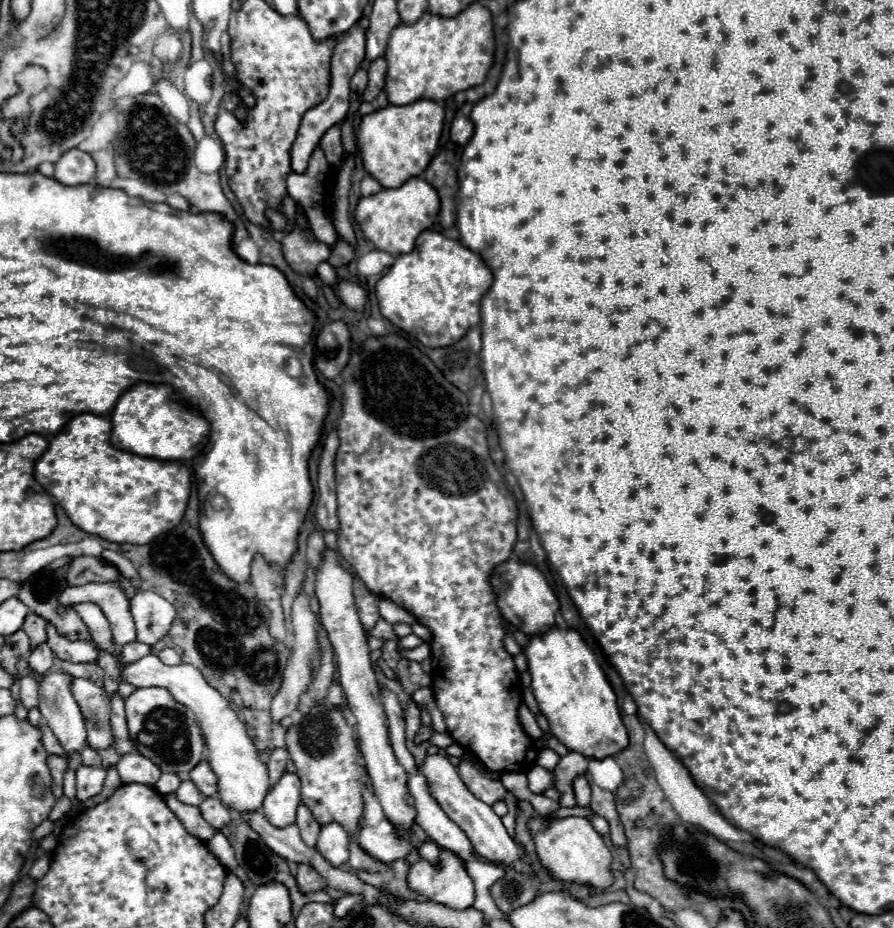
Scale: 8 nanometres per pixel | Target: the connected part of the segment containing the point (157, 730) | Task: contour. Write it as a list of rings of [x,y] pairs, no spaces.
[[[142,687],[142,689],[136,689],[126,699],[126,719],[128,719],[130,739],[132,739],[134,745],[138,745],[136,751],[140,755],[144,755],[146,759],[150,759],[150,761],[158,761],[154,765],[158,765],[162,771],[176,773],[176,775],[188,775],[204,759],[204,753],[206,753],[204,751],[204,737],[202,737],[198,721],[194,717],[188,717],[186,709],[180,703],[176,703],[166,689],[162,689],[162,687]]]

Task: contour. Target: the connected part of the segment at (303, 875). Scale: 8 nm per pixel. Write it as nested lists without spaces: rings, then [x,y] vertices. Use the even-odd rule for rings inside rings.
[[[298,865],[298,873],[296,873],[296,883],[298,883],[298,891],[308,895],[320,889],[318,885],[318,873],[308,867],[308,865]]]

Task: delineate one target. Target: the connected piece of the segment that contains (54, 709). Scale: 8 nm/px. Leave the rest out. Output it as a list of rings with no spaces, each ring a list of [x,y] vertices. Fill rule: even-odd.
[[[52,669],[48,671],[40,681],[40,703],[38,703],[38,709],[46,721],[46,725],[52,729],[52,733],[56,735],[56,739],[60,741],[60,745],[64,747],[66,753],[72,753],[72,751],[82,751],[82,747],[86,745],[86,729],[84,729],[84,717],[80,713],[80,707],[70,691],[70,685],[72,685],[72,675],[60,671],[60,669]]]

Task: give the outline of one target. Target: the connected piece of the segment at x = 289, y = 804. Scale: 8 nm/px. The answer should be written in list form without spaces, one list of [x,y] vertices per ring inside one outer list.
[[[284,773],[282,779],[266,795],[262,811],[274,827],[288,827],[296,821],[298,805],[300,805],[300,779],[298,775]]]

